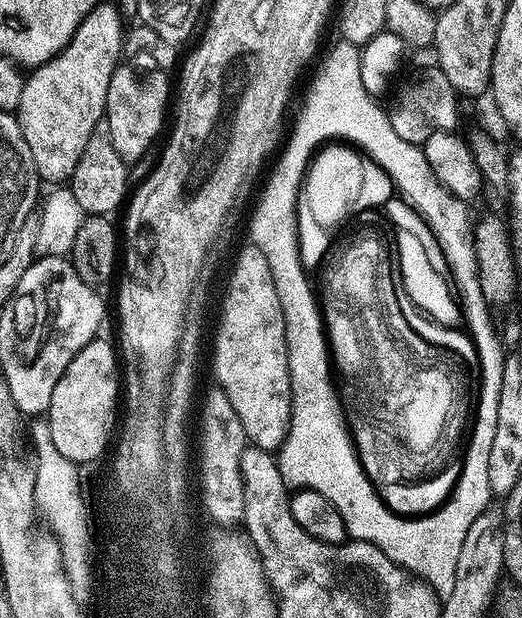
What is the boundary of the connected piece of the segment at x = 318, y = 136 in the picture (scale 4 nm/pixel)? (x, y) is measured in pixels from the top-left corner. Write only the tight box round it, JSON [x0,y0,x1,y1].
[251,39,505,599]

